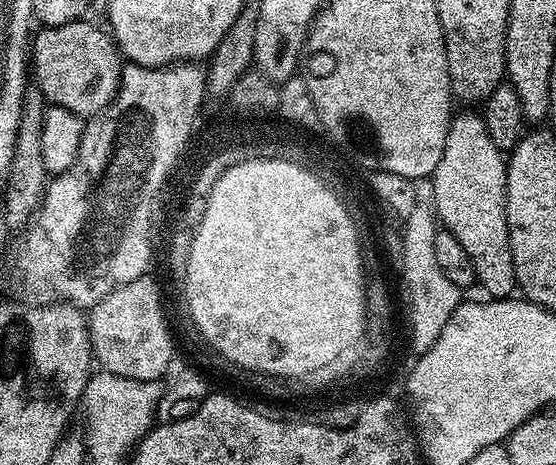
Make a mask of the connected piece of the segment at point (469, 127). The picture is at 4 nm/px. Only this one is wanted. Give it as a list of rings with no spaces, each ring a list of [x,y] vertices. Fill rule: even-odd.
[[[456,113],[451,119],[451,127],[447,133],[447,143],[445,144],[445,152],[441,156],[441,164],[437,164],[435,173],[430,179],[431,194],[435,197],[433,201],[433,209],[437,215],[438,221],[441,223],[442,229],[448,230],[453,236],[457,236],[457,240],[461,244],[461,248],[465,248],[465,252],[469,252],[469,260],[473,260],[473,268],[475,269],[475,281],[481,287],[483,285],[484,295],[496,298],[510,298],[516,293],[517,283],[515,281],[515,269],[513,268],[513,252],[509,244],[509,224],[507,223],[507,213],[505,212],[505,204],[507,203],[507,158],[504,151],[497,148],[497,144],[493,144],[493,140],[489,138],[489,128],[485,126],[485,120],[482,113],[475,114],[459,114]]]

